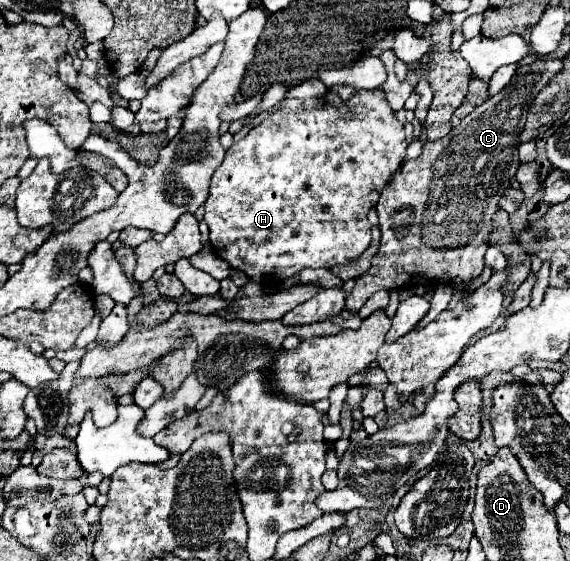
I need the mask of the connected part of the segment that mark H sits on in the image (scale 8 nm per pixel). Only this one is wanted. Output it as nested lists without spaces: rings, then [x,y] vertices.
[[[362,91],[354,95],[348,103],[340,101],[336,95],[328,93],[324,99],[286,99],[286,105],[272,113],[266,121],[262,121],[258,127],[254,127],[242,141],[234,143],[226,151],[224,163],[214,171],[212,185],[210,185],[210,197],[204,203],[204,221],[210,227],[210,245],[214,253],[228,261],[232,269],[244,271],[252,281],[264,283],[264,281],[282,281],[292,275],[296,275],[304,267],[324,267],[332,269],[334,265],[344,265],[348,261],[354,261],[360,257],[366,247],[370,245],[370,221],[366,219],[368,211],[378,203],[378,197],[382,193],[382,187],[390,181],[390,177],[396,173],[396,169],[402,165],[404,155],[406,155],[406,135],[404,135],[404,125],[398,123],[394,111],[386,103],[380,91]]]

